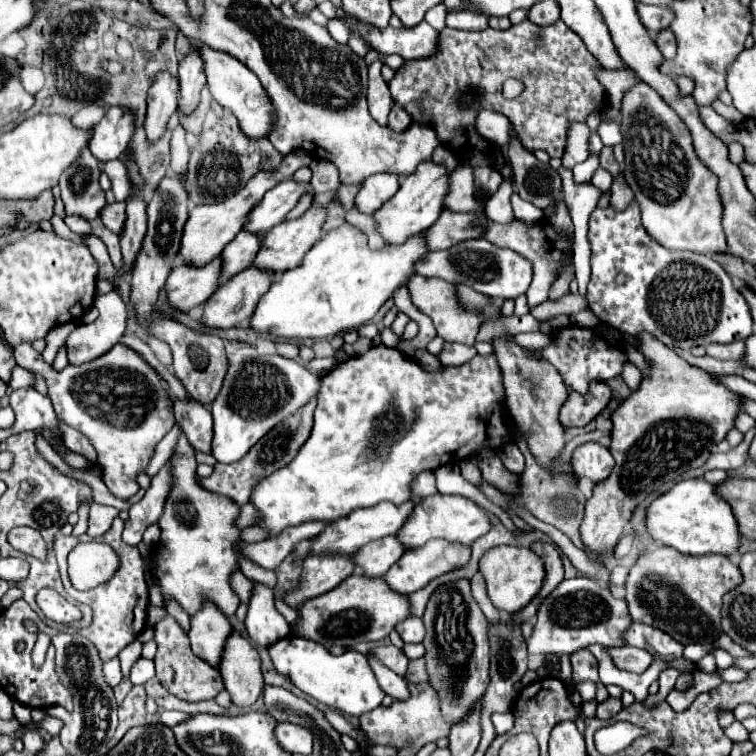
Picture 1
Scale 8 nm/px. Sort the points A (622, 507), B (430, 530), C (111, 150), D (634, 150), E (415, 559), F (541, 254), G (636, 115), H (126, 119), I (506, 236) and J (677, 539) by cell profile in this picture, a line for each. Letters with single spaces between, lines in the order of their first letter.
A
B
C H
D G
E
F I
J

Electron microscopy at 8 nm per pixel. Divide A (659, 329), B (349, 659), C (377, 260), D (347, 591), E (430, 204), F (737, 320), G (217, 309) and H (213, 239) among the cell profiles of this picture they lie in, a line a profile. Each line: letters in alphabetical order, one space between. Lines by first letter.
A F
B
C
D
E
G
H

